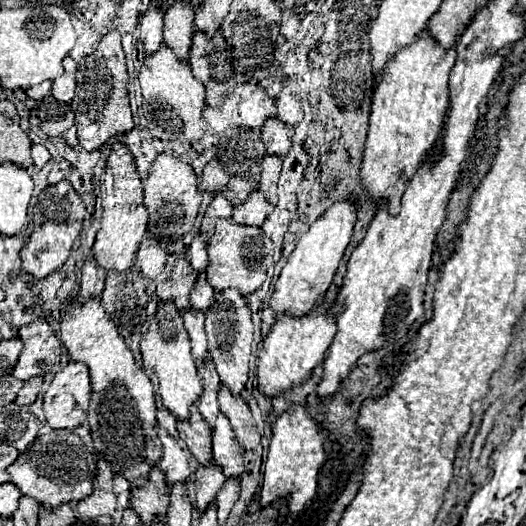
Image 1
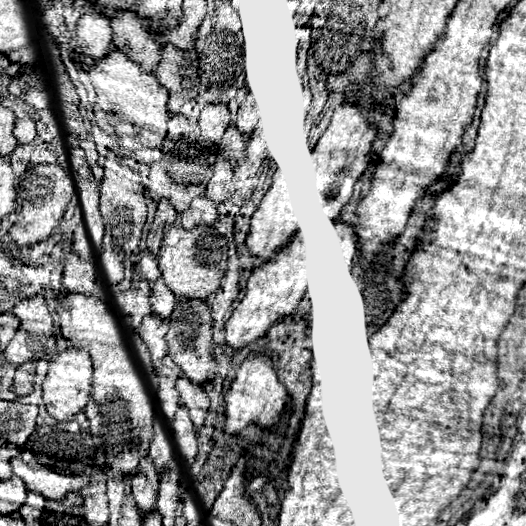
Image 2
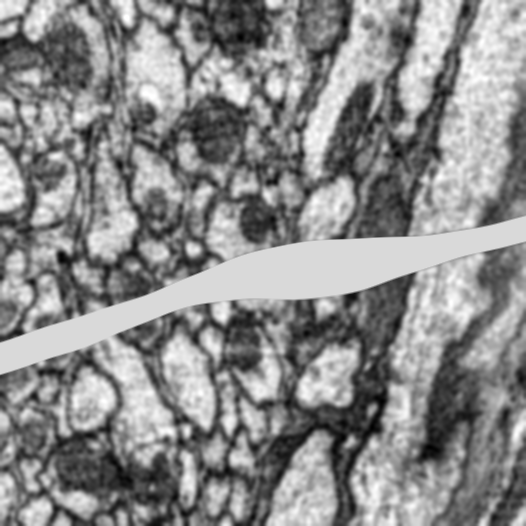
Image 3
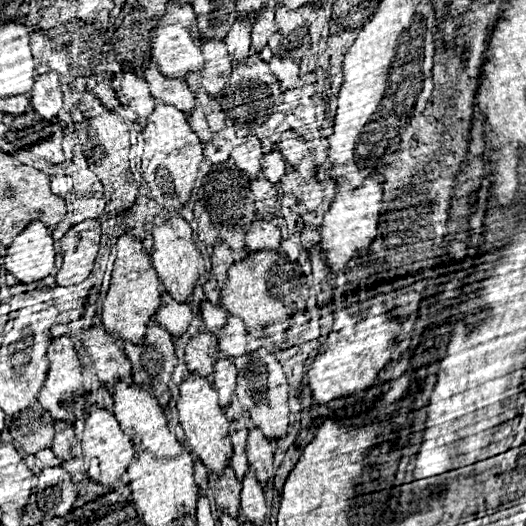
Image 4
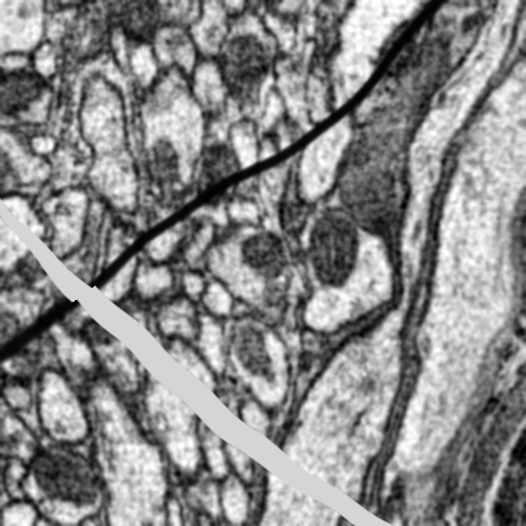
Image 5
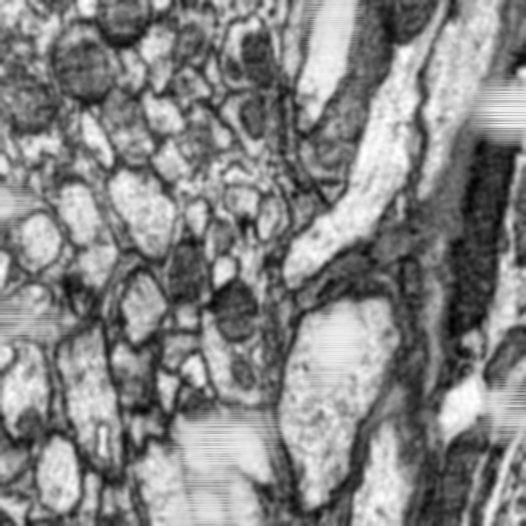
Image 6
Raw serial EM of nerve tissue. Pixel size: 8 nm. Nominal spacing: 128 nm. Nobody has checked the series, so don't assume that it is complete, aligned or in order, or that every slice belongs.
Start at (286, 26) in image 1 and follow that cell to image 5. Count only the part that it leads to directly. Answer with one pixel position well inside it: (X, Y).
(283, 29)

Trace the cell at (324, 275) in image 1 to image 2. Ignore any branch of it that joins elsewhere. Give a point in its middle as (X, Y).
(339, 158)

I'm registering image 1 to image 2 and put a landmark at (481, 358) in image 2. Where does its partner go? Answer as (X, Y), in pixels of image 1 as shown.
(468, 389)

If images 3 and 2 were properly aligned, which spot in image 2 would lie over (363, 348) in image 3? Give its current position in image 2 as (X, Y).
(302, 329)

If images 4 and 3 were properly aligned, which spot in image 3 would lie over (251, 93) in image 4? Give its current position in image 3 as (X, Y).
(238, 31)

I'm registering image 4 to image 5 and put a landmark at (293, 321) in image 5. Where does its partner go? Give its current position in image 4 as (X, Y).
(301, 373)

